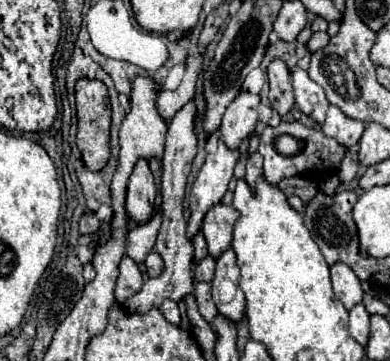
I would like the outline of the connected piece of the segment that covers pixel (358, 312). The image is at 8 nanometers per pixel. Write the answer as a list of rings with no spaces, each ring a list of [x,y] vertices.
[[[362,303],[350,309],[350,335],[360,343],[366,345],[370,333],[370,315]]]

